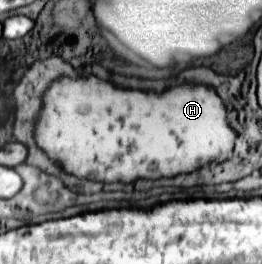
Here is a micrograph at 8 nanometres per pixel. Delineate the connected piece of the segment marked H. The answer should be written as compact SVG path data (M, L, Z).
M62 78L54 82L46 96L44 108L36 122L36 142L68 174L100 182L132 182L136 178L164 178L192 172L206 162L222 162L234 148L234 130L226 122L222 100L208 86L176 86L162 94L120 90L114 84L90 78Z

